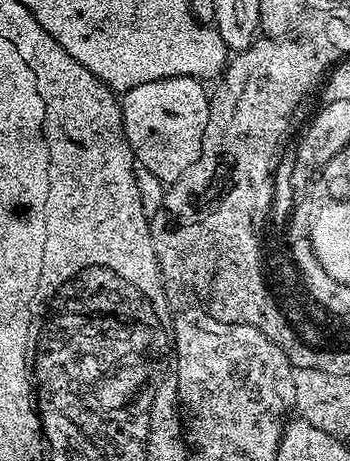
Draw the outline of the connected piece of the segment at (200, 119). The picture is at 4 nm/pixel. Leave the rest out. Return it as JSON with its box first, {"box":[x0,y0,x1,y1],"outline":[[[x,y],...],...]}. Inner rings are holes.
{"box":[121,77,210,183],"outline":[[[164,77],[151,83],[139,83],[139,87],[126,89],[121,101],[121,118],[125,138],[131,147],[136,164],[149,172],[150,178],[162,183],[177,181],[199,159],[203,147],[203,131],[207,131],[209,118],[210,90],[204,89],[196,77]]]}

